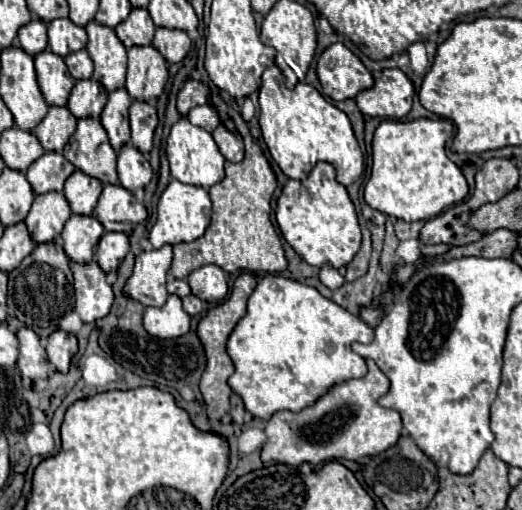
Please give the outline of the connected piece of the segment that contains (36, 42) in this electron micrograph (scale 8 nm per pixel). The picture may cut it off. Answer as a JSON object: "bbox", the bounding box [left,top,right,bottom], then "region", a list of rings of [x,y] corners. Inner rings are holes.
{"bbox":[17,18,47,54],"region":[[[33,18],[29,24],[19,28],[17,42],[27,54],[39,54],[47,48],[47,24],[41,18]]]}

